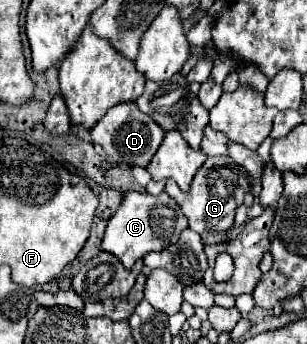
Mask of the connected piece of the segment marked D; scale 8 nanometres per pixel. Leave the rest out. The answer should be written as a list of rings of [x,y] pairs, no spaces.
[[[119,103],[109,115],[105,115],[105,119],[101,119],[101,123],[97,123],[97,127],[93,127],[91,139],[93,143],[99,143],[105,155],[113,157],[115,163],[147,167],[163,141],[163,129],[149,115],[139,111],[137,103]]]

